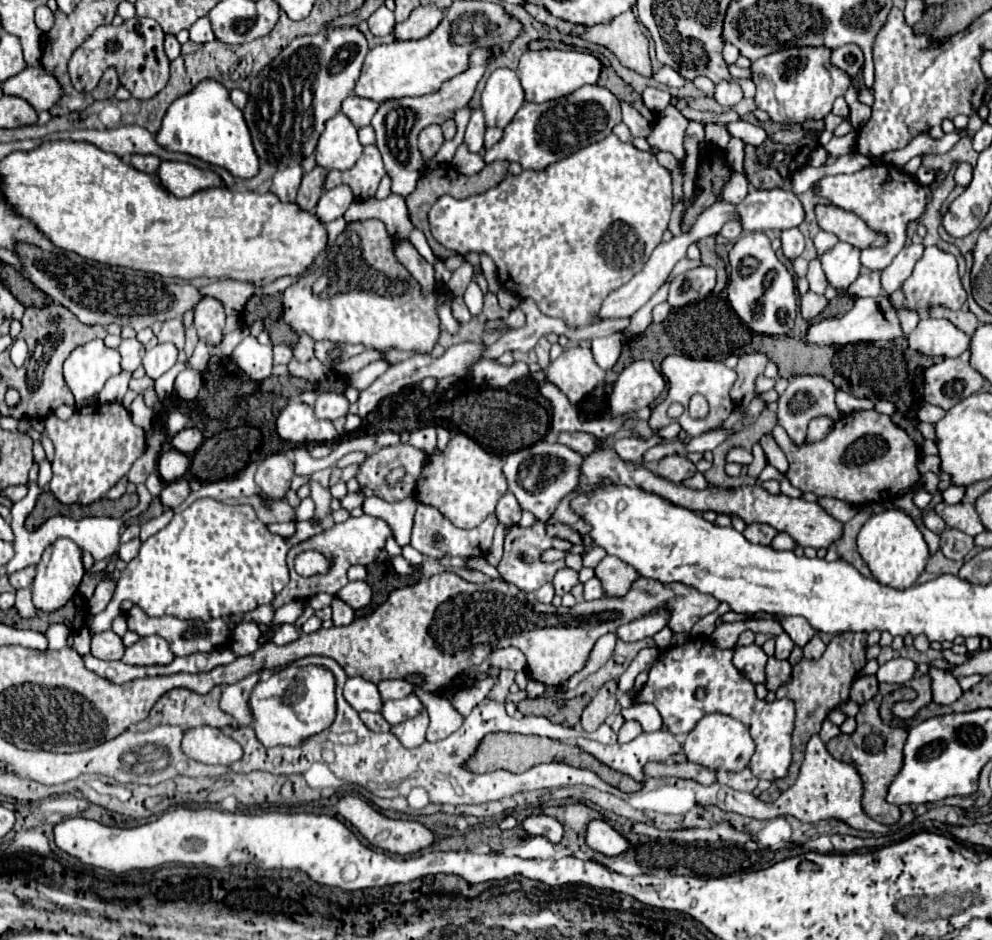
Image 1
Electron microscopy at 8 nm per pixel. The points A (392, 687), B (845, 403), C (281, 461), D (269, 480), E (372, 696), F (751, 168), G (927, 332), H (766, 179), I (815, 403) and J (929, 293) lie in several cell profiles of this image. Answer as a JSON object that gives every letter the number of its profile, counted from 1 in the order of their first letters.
{"A":1,"B":2,"C":3,"D":3,"E":4,"F":5,"G":6,"H":5,"I":7,"J":8}

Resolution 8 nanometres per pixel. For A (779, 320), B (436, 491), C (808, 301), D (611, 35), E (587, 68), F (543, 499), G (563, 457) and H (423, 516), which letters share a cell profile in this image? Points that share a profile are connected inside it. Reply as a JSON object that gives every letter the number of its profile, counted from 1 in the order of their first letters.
{"A":1,"B":2,"C":3,"D":4,"E":5,"F":6,"G":6,"H":7}

